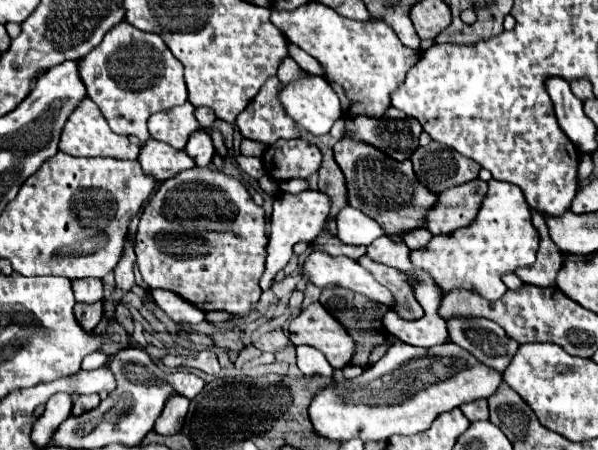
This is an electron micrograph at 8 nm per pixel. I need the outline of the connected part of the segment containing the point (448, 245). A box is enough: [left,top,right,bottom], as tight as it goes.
[410,179,538,301]

